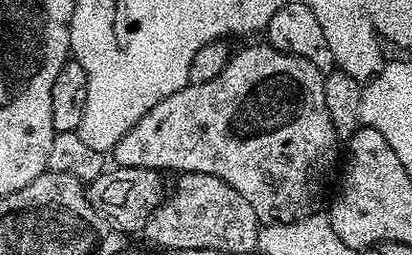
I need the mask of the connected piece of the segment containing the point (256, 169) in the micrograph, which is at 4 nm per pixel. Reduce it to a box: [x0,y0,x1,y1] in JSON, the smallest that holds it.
[112,44,340,224]

